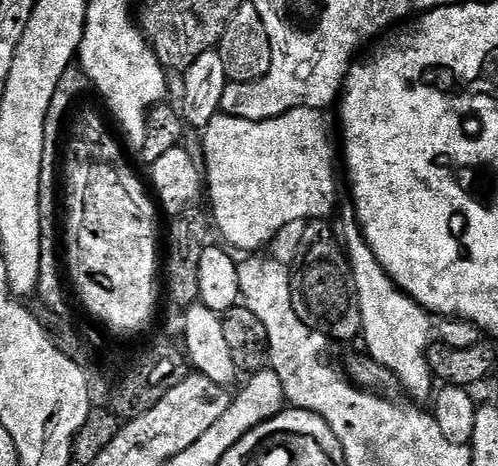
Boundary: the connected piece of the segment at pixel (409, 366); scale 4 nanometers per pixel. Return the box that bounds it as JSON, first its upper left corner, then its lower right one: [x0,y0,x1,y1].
[336,205,436,400]

